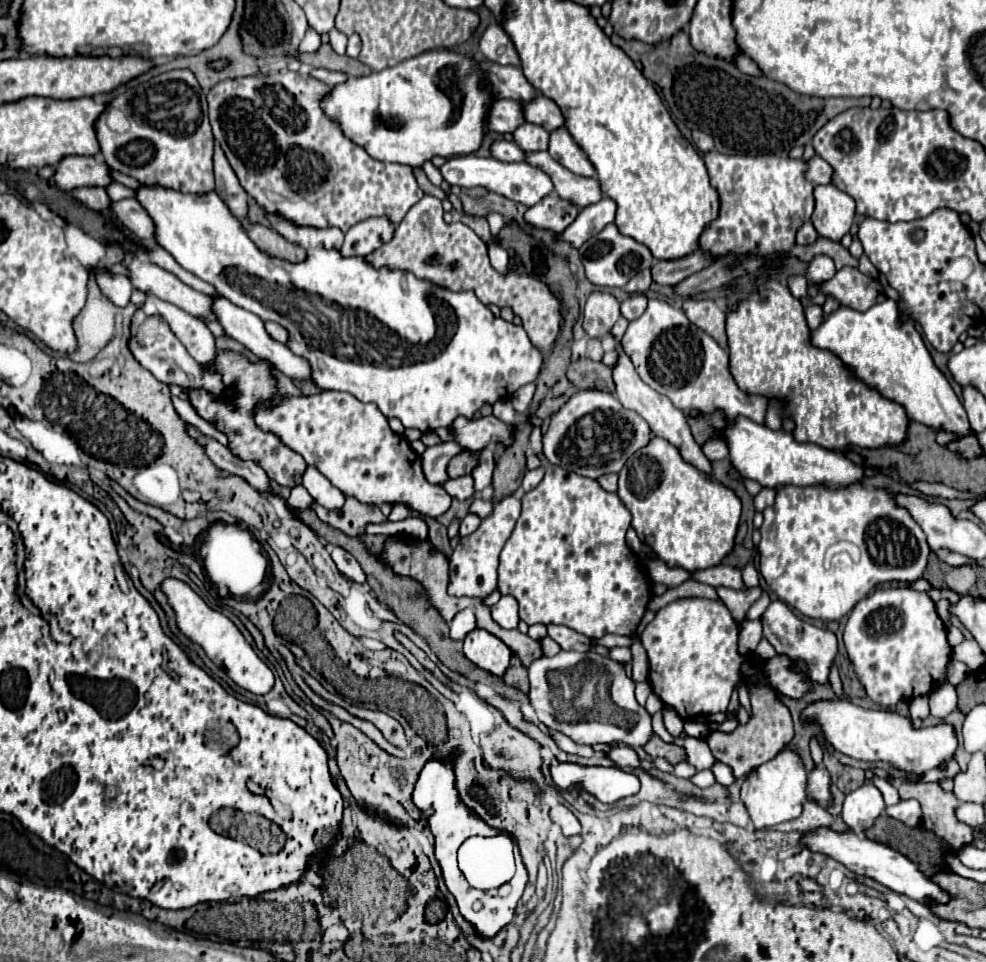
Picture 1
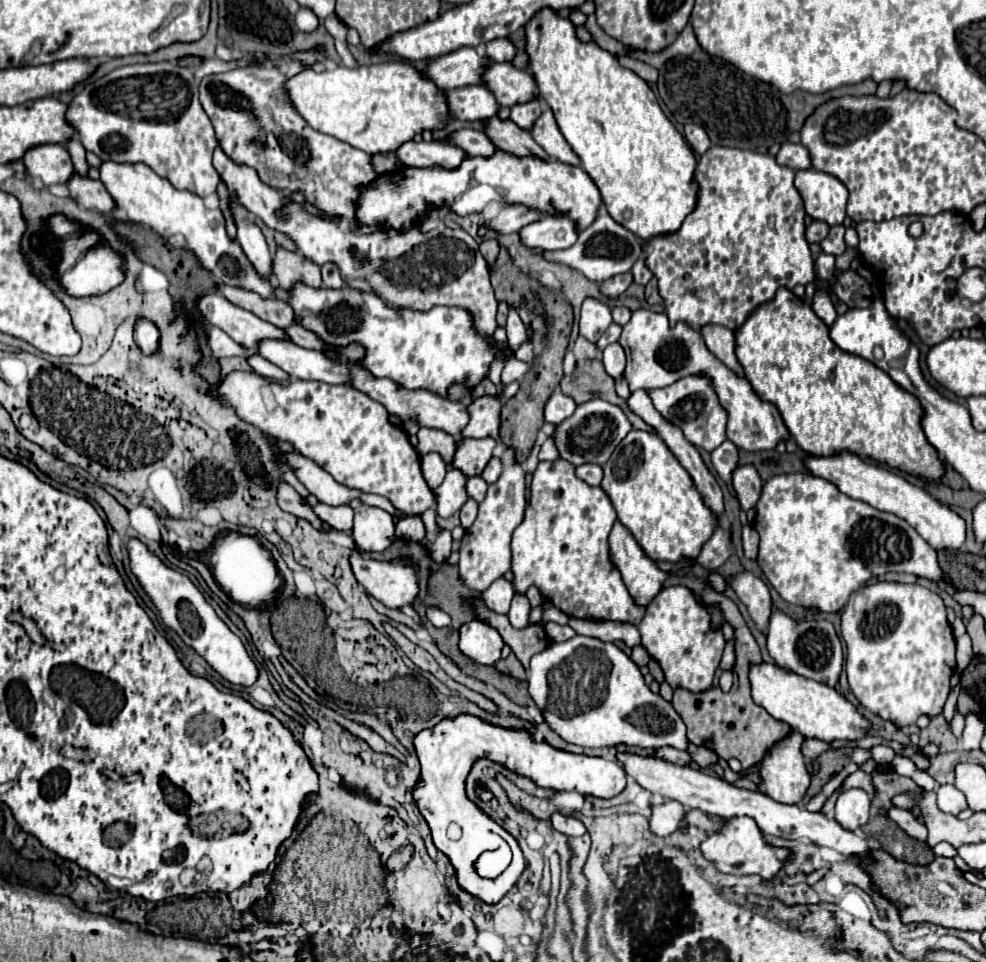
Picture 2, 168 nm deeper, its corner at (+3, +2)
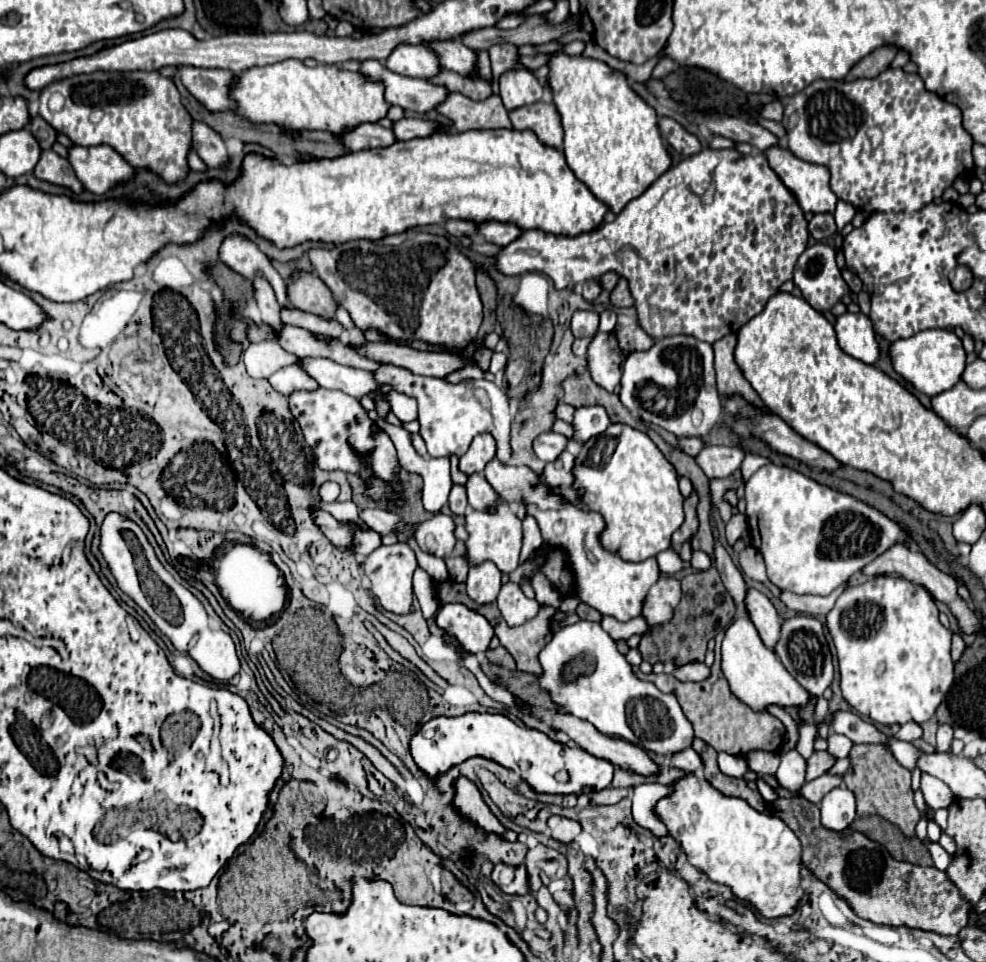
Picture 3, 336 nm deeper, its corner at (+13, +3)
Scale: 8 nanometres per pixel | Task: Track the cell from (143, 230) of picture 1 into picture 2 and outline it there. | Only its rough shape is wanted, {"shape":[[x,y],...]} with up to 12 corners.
{"shape":[[74,172],[66,188],[80,206],[98,212],[114,210],[100,180]]}

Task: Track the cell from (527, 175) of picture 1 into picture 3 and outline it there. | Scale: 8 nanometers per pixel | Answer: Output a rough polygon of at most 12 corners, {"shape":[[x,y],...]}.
{"shape":[[364,123],[340,139],[350,151],[390,147],[394,133]]}

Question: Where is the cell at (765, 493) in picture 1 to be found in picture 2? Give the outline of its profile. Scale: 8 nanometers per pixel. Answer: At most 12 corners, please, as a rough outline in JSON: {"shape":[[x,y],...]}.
{"shape":[[738,464],[732,486],[742,510],[760,498],[762,480],[752,464]]}

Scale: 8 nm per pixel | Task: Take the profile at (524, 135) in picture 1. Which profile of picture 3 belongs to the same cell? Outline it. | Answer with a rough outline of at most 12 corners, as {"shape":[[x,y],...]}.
{"shape":[[528,69],[498,79],[508,111],[542,99],[542,85]]}

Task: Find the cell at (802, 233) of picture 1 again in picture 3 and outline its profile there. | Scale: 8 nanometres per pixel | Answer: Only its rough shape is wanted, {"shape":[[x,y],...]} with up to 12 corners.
{"shape":[[814,215],[808,231],[816,241],[836,233],[834,215]]}

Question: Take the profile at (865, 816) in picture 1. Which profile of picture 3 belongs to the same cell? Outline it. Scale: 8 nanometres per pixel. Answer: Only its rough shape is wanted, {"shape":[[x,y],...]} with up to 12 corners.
{"shape":[[846,785],[820,801],[822,825],[844,831],[856,819],[854,793]]}

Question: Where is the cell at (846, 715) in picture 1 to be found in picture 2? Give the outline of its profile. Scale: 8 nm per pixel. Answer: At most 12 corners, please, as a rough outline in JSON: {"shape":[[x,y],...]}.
{"shape":[[750,662],[752,700],[806,738],[870,728],[834,688]]}

